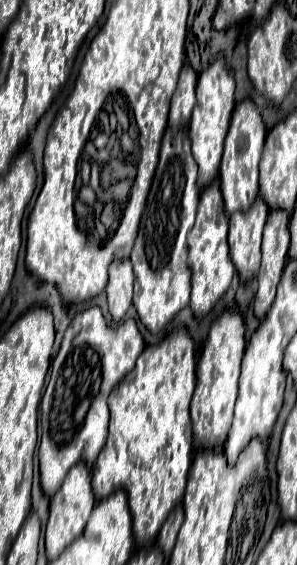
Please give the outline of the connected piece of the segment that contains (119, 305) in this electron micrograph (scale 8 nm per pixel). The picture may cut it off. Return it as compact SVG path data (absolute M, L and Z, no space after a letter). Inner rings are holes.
M129 260L111 262L109 282L105 292L107 292L109 314L115 322L119 322L127 312L127 308L131 306L131 296L133 296L133 268Z

